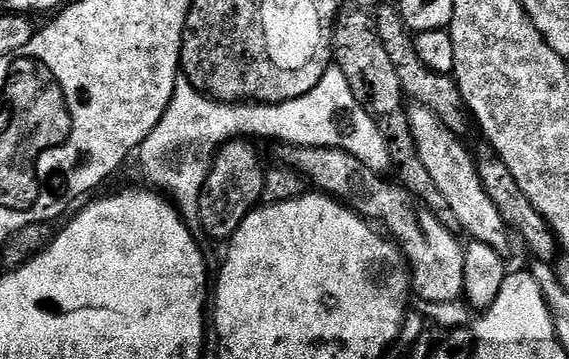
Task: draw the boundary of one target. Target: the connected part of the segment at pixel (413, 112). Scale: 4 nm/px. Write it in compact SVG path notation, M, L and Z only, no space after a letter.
M416 103L410 104L407 115L412 138L416 141L416 150L419 151L423 167L434 180L435 187L439 188L443 199L447 201L448 207L455 215L458 228L469 233L468 236L472 240L487 243L489 247L494 247L495 251L502 255L508 254L510 237L508 225L499 215L498 208L491 202L486 189L483 188L476 160L463 145L464 140L458 134L451 132L427 107Z

